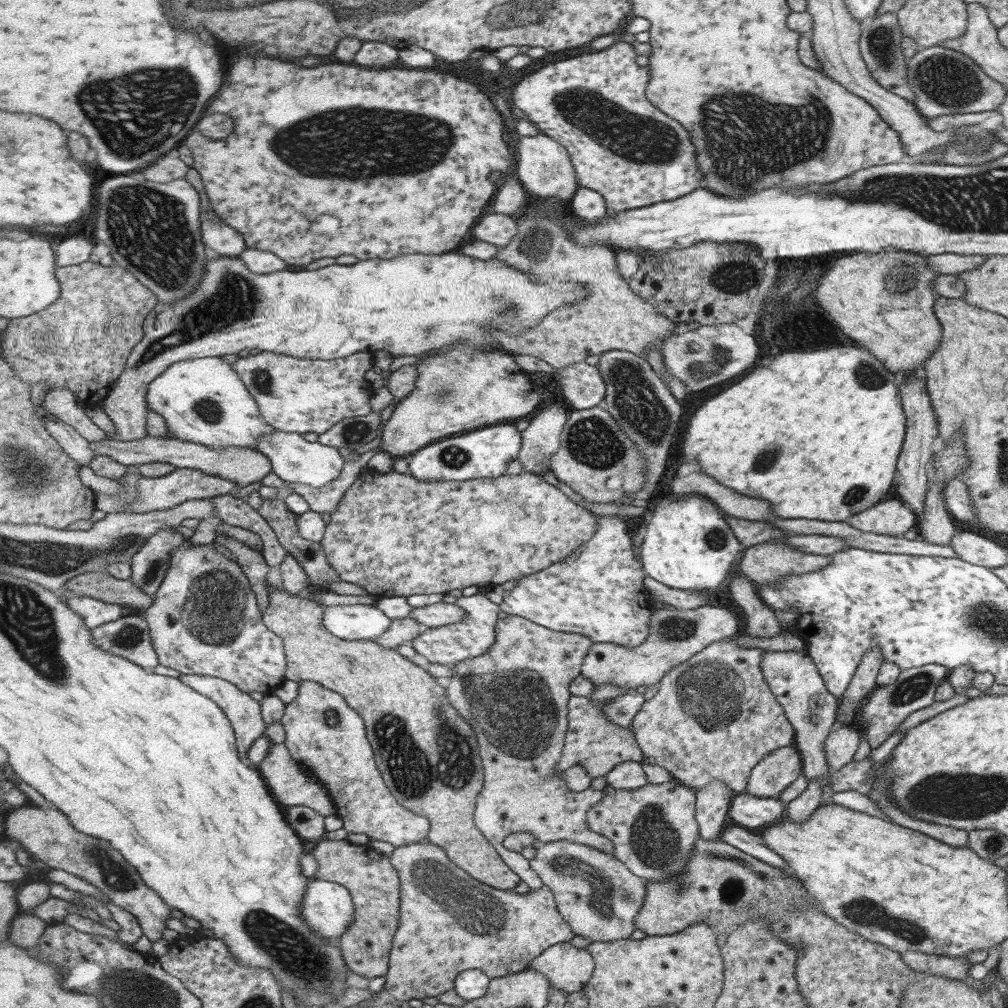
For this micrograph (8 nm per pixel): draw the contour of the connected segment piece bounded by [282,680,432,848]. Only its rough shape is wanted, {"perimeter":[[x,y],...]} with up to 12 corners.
{"perimeter":[[301,682],[290,756],[328,789],[347,832],[396,848],[430,820],[387,788],[342,693]]}

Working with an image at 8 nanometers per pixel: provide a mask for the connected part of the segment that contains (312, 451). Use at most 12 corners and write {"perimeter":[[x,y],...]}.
{"perimeter":[[276,432],[257,450],[287,483],[335,483],[338,448],[299,432]]}

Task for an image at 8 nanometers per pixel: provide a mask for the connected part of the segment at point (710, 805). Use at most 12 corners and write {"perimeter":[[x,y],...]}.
{"perimeter":[[722,780],[697,790],[701,838],[717,840],[737,791]]}

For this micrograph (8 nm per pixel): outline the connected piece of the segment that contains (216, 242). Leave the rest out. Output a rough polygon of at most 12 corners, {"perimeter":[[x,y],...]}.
{"perimeter":[[211,207],[202,216],[203,243],[239,257],[243,234],[223,224]]}

